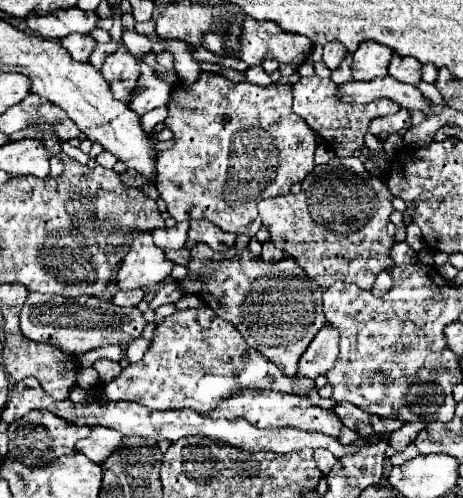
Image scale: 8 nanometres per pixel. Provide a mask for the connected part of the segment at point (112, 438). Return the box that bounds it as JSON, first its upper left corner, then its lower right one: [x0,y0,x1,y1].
[77,427,123,463]

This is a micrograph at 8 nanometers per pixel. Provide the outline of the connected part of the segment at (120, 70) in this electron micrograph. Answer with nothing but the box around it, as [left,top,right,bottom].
[101,43,137,99]

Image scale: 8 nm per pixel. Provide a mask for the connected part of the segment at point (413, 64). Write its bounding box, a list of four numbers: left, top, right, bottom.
[389,53,421,85]

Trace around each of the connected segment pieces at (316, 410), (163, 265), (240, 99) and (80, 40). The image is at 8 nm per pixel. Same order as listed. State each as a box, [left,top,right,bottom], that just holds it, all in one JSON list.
[[225,389,341,437],[117,233,175,291],[155,73,315,235],[61,35,97,61]]

